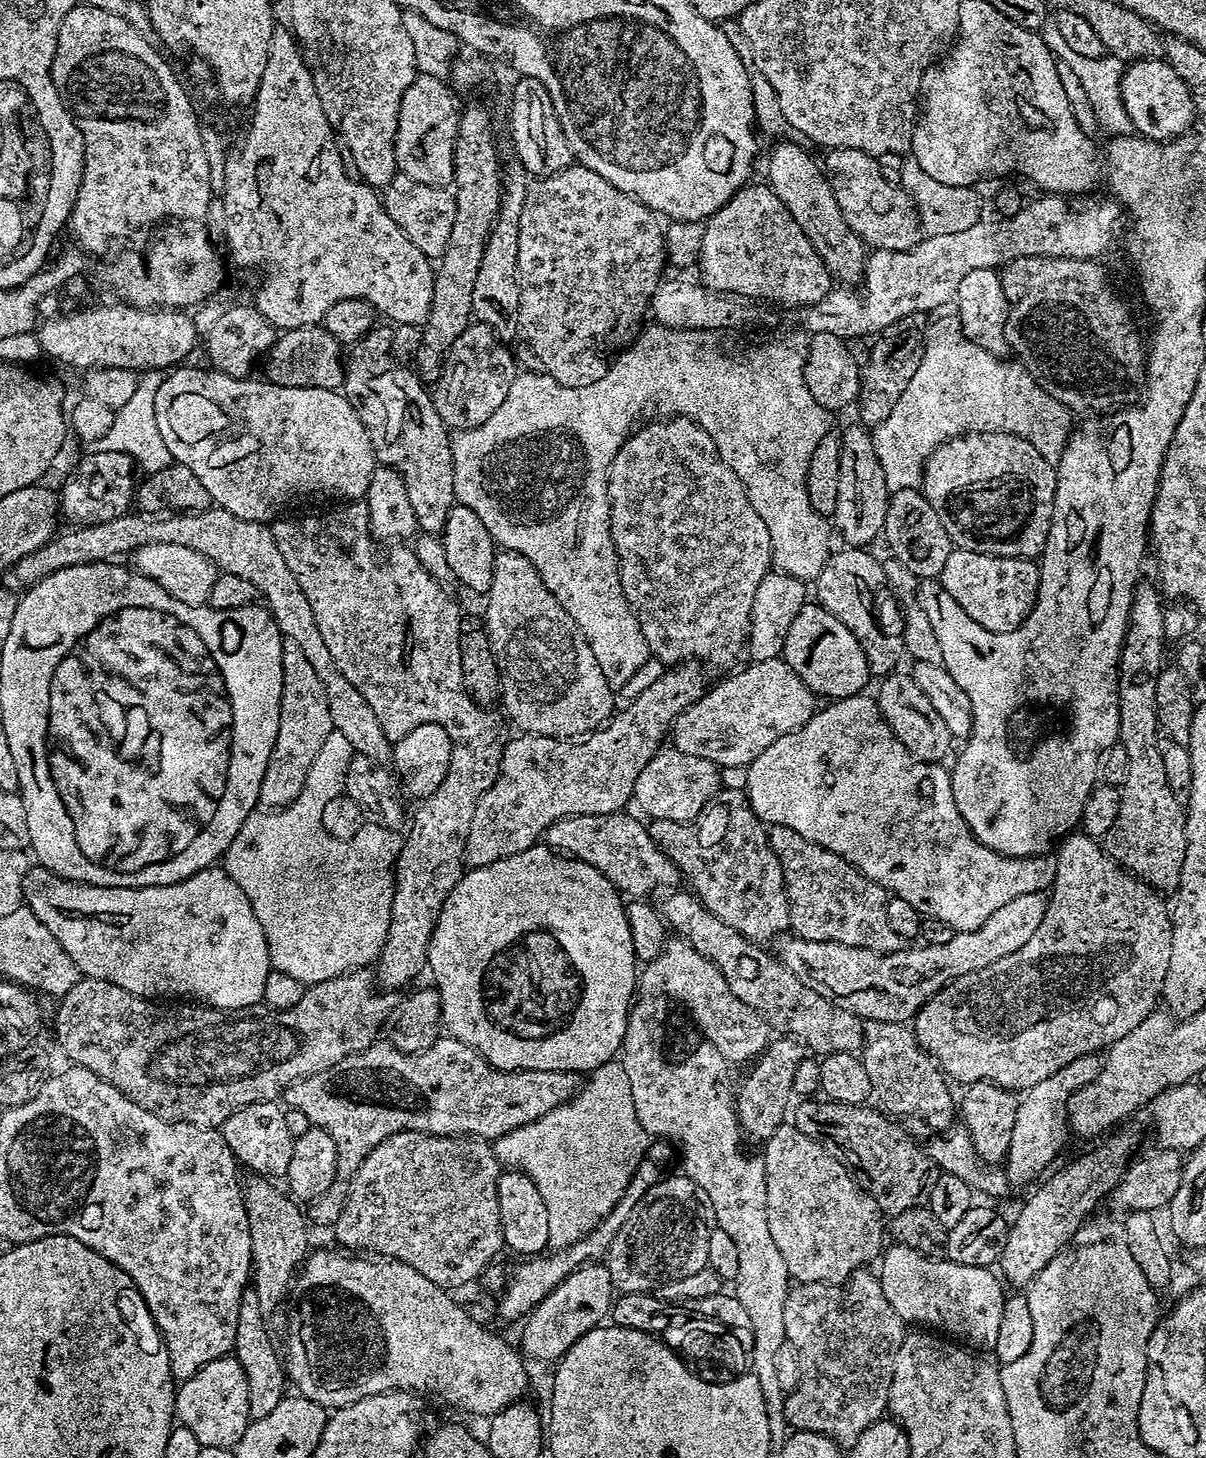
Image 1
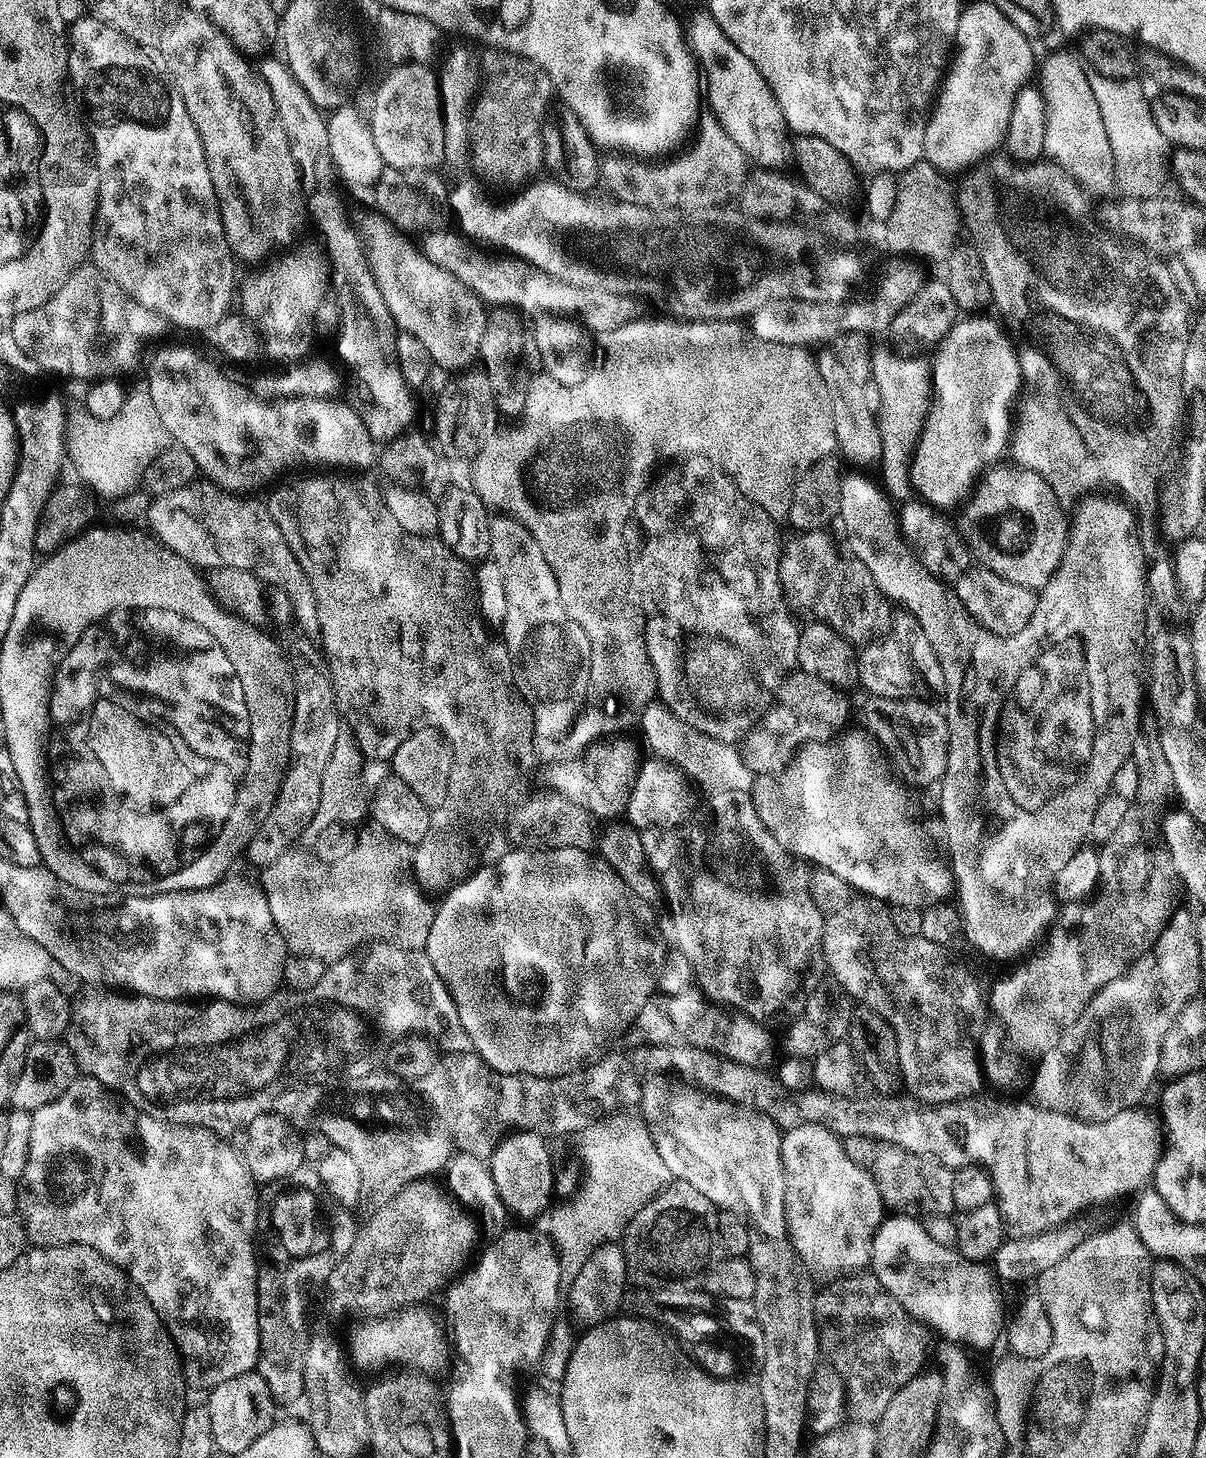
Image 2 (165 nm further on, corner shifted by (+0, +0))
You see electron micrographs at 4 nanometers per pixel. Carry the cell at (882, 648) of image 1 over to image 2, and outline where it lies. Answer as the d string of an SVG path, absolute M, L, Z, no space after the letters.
M847 558L831 565L824 577L824 584L816 599L815 619L821 624L829 624L834 631L853 646L863 646L887 637L892 631L893 605L887 596L878 590L878 582L870 575L870 570L854 558Z

